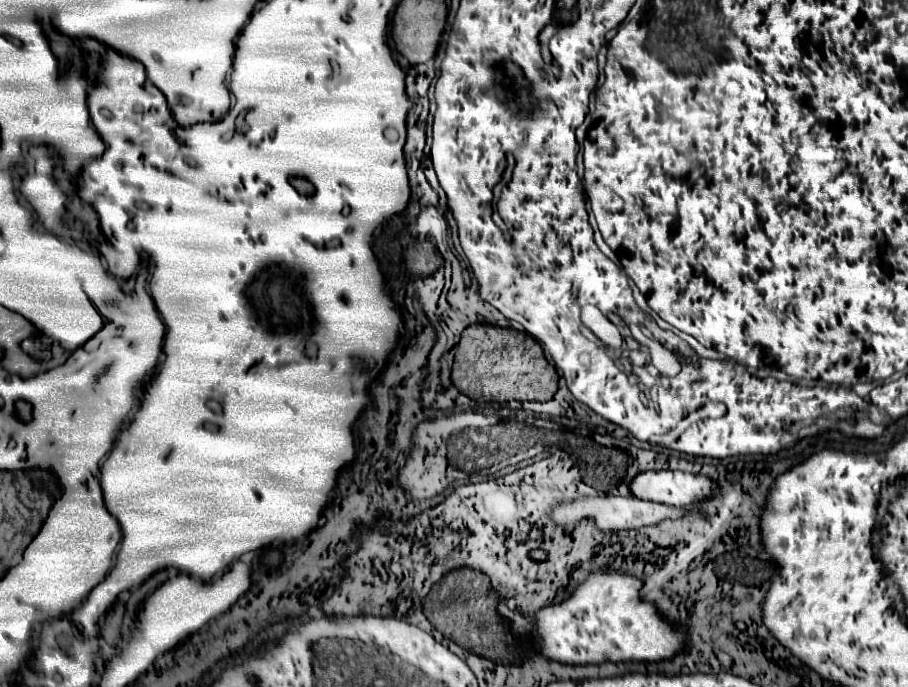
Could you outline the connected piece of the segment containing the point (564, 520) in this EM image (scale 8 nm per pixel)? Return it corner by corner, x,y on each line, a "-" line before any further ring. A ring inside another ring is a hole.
581,498
577,502
573,502
573,506
561,504
555,508
553,512
553,520
559,524
573,524
581,518
595,518
597,526
601,530
633,530
633,528
641,528
641,526
649,526
649,524
659,524
667,518
681,518
685,516
687,510
685,508
675,508
675,506
665,506
659,502
645,502
645,500
637,500
637,498

